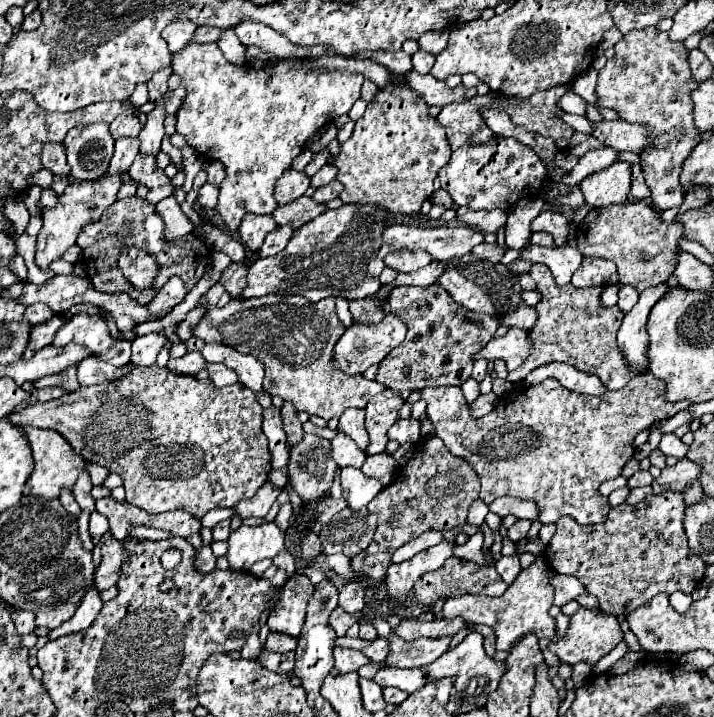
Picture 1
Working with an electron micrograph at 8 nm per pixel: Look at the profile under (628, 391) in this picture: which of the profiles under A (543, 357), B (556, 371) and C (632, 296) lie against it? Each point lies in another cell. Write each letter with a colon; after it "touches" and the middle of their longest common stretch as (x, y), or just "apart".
A: touches (622, 386)
B: touches (565, 387)
C: apart

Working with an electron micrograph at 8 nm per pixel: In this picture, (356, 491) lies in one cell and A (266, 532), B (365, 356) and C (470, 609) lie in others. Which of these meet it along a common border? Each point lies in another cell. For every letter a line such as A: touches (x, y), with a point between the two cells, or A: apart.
A: apart
B: apart
C: apart

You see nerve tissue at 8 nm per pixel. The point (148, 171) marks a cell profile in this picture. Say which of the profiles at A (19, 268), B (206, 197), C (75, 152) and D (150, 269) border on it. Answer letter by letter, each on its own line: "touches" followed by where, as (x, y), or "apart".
A: apart
B: apart
C: apart
D: apart

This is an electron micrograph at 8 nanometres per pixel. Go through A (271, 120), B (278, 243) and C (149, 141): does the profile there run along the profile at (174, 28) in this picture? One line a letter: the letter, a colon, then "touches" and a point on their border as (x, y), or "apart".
A: touches (181, 49)
B: apart
C: apart

